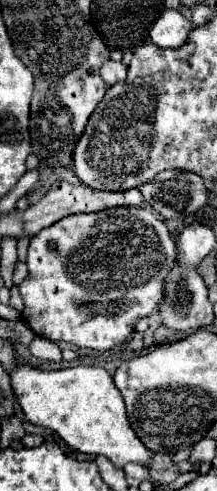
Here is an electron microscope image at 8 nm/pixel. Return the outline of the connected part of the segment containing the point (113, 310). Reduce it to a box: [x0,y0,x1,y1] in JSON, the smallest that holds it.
[18,207,178,351]

